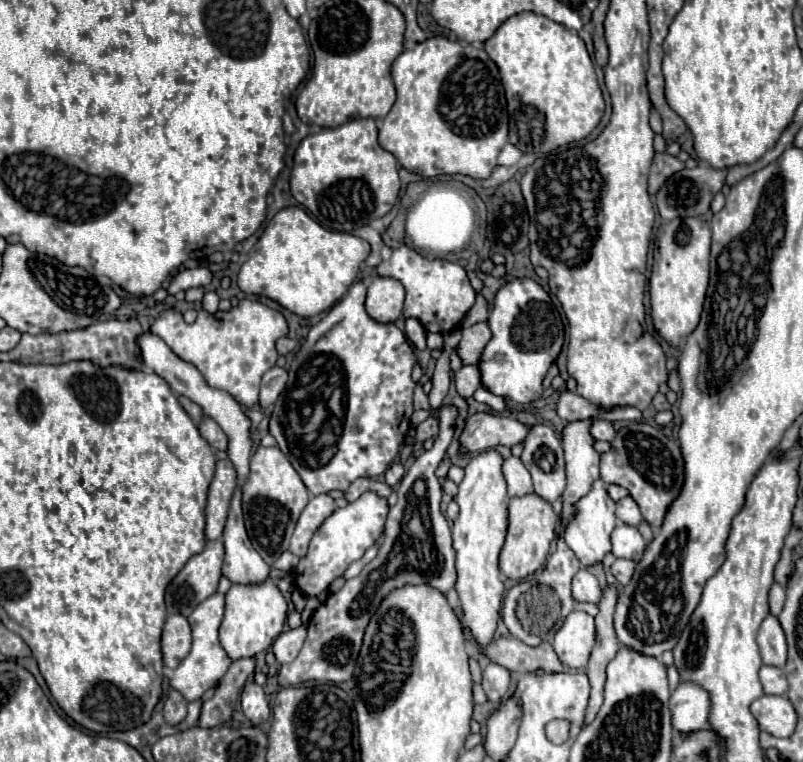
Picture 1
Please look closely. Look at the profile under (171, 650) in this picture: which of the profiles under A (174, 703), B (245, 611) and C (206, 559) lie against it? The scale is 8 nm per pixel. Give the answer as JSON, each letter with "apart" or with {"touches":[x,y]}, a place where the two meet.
{"A":"apart","B":"apart","C":{"touches":[178,613]}}

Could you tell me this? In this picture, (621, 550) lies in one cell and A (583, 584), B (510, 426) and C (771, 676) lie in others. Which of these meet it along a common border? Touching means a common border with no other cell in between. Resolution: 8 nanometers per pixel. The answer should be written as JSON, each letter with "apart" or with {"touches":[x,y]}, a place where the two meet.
{"A":"apart","B":"apart","C":"apart"}

